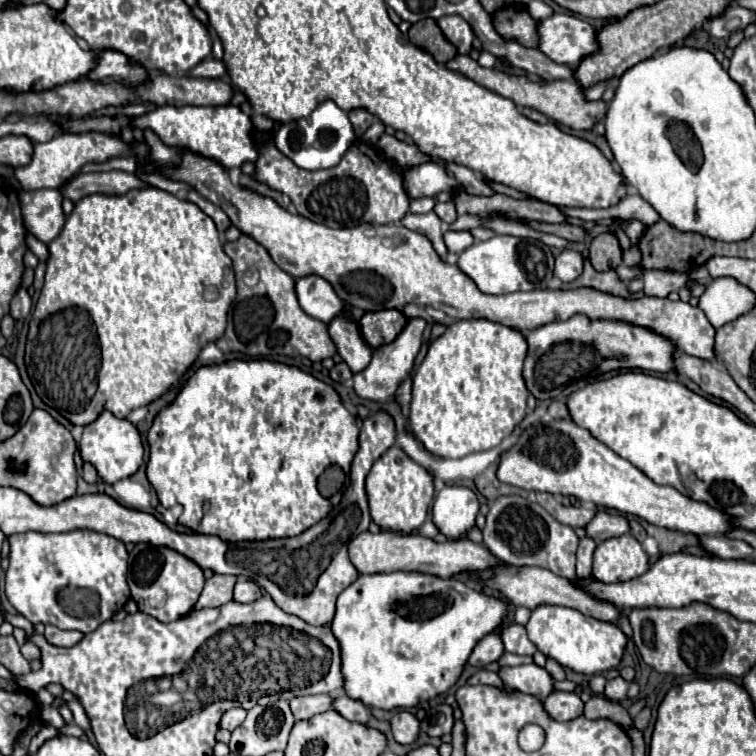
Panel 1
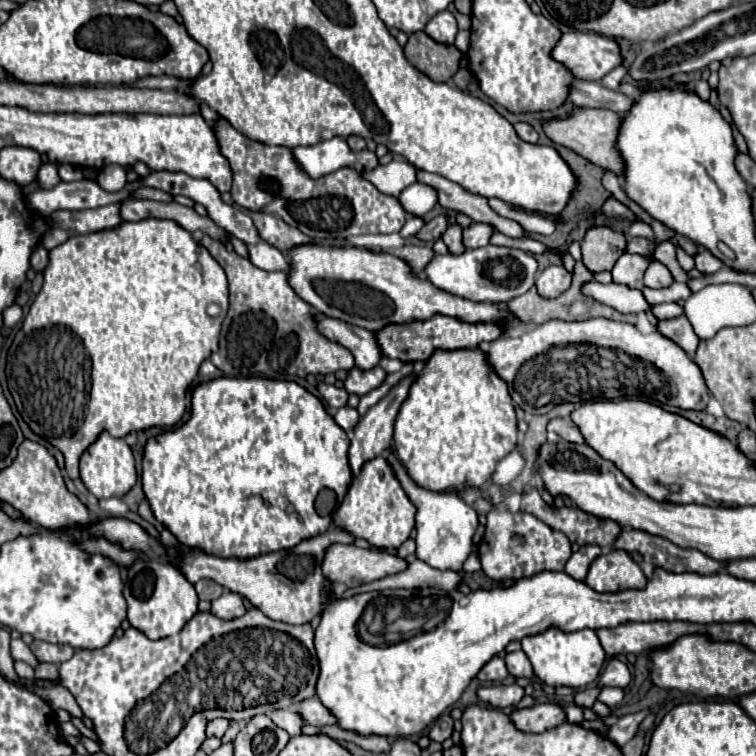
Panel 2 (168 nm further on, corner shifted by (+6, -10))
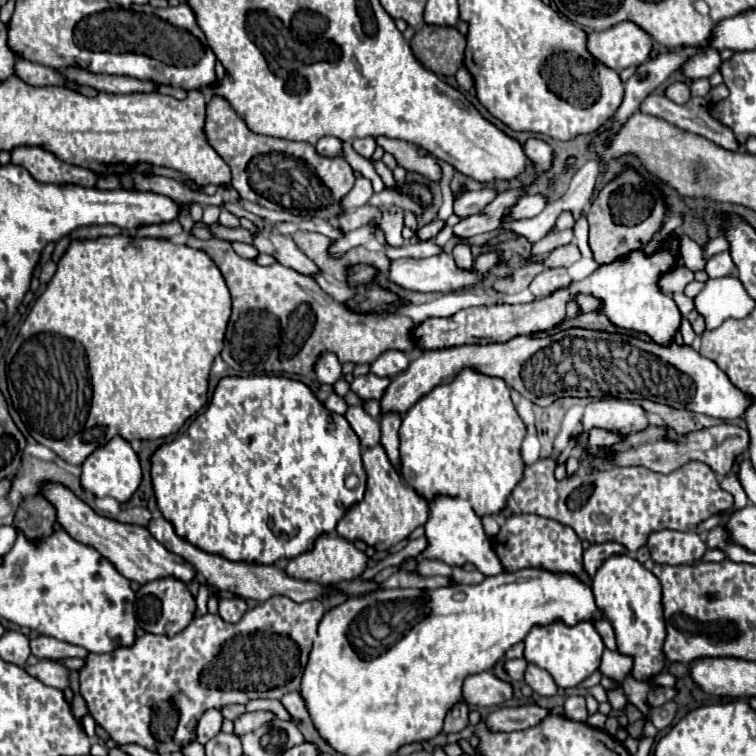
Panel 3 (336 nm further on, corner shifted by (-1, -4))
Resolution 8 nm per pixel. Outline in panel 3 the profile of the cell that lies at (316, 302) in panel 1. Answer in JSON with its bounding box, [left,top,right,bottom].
[371,350,397,380]

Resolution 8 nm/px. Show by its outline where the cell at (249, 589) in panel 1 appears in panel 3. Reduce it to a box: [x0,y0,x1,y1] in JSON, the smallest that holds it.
[219,598,247,624]

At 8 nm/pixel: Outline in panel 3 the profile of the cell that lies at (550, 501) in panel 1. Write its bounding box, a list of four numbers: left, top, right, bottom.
[513,458,733,554]

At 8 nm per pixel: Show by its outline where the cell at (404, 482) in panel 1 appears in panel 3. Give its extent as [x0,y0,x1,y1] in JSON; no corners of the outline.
[335,444,429,552]

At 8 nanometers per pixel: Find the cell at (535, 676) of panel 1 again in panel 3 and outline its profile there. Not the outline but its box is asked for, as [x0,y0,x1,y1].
[463,672,511,706]

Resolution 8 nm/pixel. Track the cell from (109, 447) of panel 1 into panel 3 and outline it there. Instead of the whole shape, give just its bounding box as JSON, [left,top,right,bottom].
[81,436,141,502]

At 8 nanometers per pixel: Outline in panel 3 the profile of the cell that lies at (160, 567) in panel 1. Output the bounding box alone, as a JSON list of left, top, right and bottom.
[135,578,195,636]

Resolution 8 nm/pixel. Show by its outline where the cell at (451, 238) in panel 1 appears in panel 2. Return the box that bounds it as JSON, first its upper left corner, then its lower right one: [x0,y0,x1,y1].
[462,224,494,248]

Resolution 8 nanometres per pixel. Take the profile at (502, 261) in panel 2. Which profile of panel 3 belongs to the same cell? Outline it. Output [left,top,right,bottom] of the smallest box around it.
[387,252,499,292]

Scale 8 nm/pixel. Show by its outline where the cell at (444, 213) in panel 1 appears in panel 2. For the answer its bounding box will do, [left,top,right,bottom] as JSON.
[442,224,464,254]

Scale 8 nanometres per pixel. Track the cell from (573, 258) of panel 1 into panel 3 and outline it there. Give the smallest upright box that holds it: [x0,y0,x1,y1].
[529,268,571,298]

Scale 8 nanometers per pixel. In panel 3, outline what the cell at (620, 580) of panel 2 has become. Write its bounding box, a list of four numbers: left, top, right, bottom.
[593,556,665,680]

